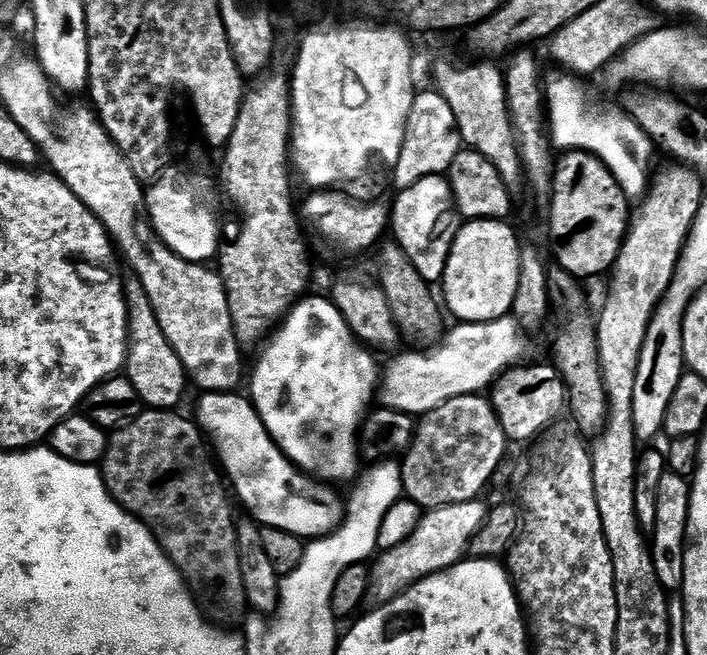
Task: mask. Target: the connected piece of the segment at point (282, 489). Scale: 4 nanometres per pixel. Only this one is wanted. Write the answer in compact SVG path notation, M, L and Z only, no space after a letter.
M231 392L204 394L198 423L210 434L219 463L242 500L244 495L243 503L256 511L255 519L261 525L280 528L291 536L324 538L336 532L346 519L346 509L336 493L339 491L297 468L274 439L273 429L259 407L247 395L240 395Z

